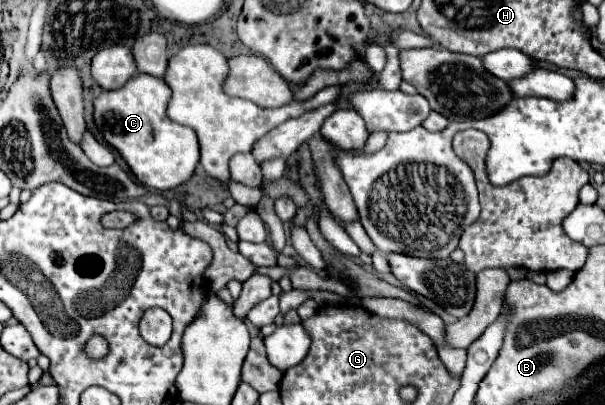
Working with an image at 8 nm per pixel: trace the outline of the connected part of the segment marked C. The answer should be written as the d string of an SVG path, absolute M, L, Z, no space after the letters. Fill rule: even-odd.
M138 73L124 87L104 91L94 99L94 121L104 139L126 159L140 183L158 191L190 181L200 161L200 145L194 129L166 117L170 97L172 91L164 79Z

